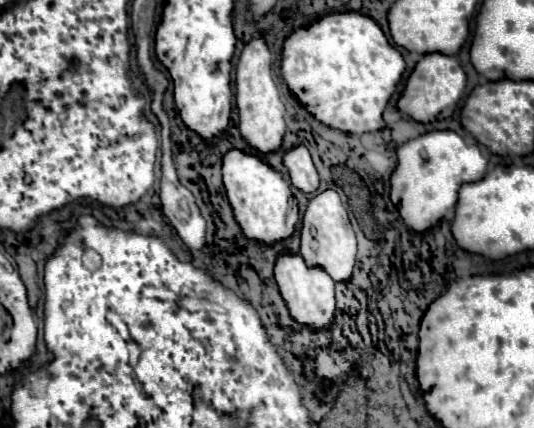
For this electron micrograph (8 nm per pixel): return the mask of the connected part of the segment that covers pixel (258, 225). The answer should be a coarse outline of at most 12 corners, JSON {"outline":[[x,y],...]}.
{"outline":[[223,156],[245,238],[273,244],[299,220],[289,182],[261,156]]}

